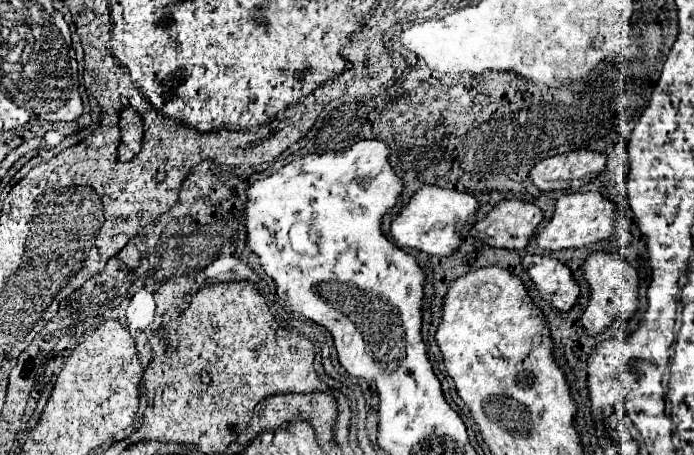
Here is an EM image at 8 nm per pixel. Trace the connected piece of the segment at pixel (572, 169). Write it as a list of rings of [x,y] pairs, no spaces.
[[[570,151],[546,157],[530,169],[530,181],[540,191],[578,189],[604,169],[604,153]]]

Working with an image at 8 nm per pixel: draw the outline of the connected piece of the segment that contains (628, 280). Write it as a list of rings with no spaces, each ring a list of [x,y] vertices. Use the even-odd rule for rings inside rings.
[[[592,251],[582,265],[582,275],[590,287],[590,299],[582,315],[582,325],[588,333],[598,335],[612,321],[622,319],[626,323],[632,317],[638,307],[638,273],[616,251]]]

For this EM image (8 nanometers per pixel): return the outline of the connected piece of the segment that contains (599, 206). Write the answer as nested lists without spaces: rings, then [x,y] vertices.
[[[576,191],[576,193],[564,193],[554,203],[554,213],[550,221],[540,223],[534,237],[530,239],[544,251],[556,251],[556,249],[570,249],[570,247],[588,247],[596,241],[610,239],[616,235],[616,207],[606,197],[602,197],[596,191]]]

